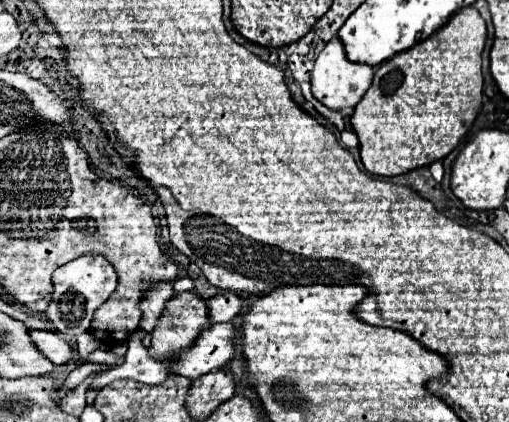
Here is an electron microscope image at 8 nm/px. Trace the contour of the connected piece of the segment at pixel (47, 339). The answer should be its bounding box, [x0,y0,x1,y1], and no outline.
[31,331,73,365]

